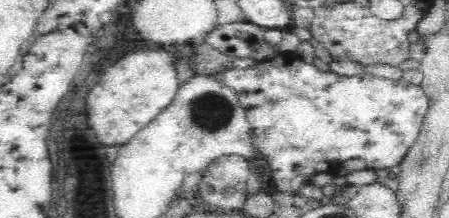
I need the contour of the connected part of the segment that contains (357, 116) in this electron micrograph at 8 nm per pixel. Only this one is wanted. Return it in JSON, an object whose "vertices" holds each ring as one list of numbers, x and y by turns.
{"vertices":[[286,54,273,61,256,63,244,70,234,68,224,73,215,73,215,77,237,91,251,125,254,149,259,150,269,163,274,190,281,192,297,193,314,174,327,173,329,168,353,158,364,160,366,167,373,170,400,166,407,162,407,154,417,142,428,111,428,96,423,88,403,78,389,79,369,72,351,77,331,71,321,72,313,63]]}

